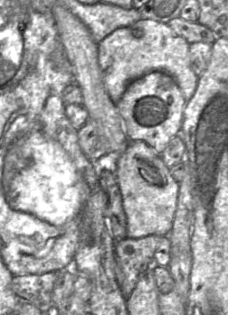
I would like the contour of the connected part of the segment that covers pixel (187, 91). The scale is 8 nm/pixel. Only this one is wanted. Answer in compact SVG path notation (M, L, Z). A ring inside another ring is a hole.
M140 19L120 27L98 43L98 63L105 89L117 104L128 85L150 71L163 71L173 77L186 101L194 95L198 77L190 67L189 43L178 36L167 23L152 19Z

